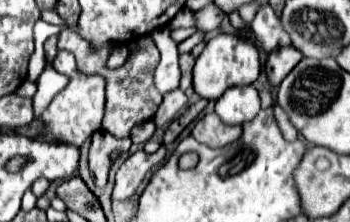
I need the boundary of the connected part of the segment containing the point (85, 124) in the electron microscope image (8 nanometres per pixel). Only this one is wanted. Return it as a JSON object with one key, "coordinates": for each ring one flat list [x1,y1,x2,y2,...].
{"coordinates":[[59,51,53,61,55,71,69,77,69,83,59,91,49,107,41,113,41,121,47,125,47,139,59,139,67,145,81,147,81,143,101,127,103,109,105,109,105,79,98,74,87,75,77,69,77,61,69,51]]}

